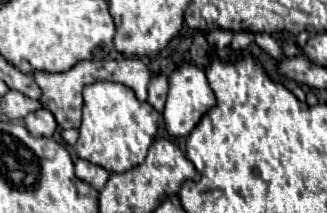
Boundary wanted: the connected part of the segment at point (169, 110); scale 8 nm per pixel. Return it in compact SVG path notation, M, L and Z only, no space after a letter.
M182 65L170 75L170 91L164 107L164 123L170 135L190 135L198 121L216 105L206 73L194 65Z

